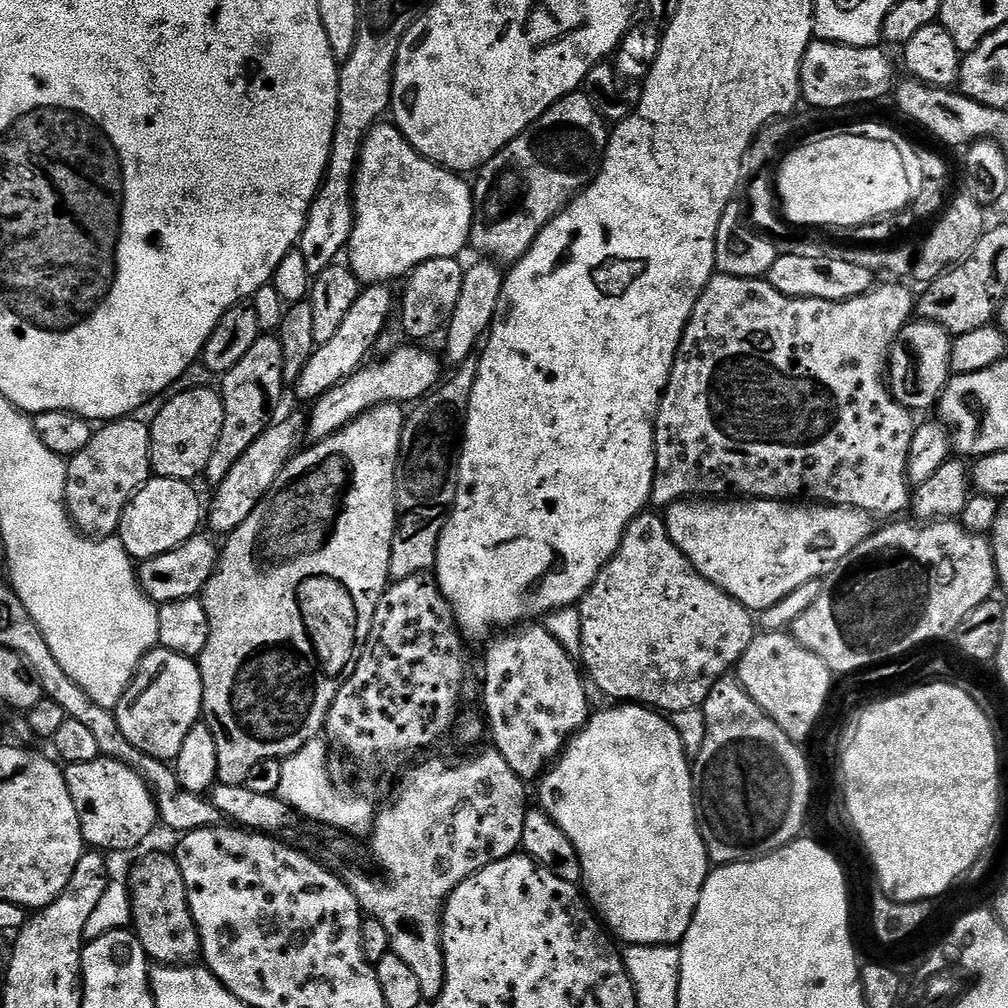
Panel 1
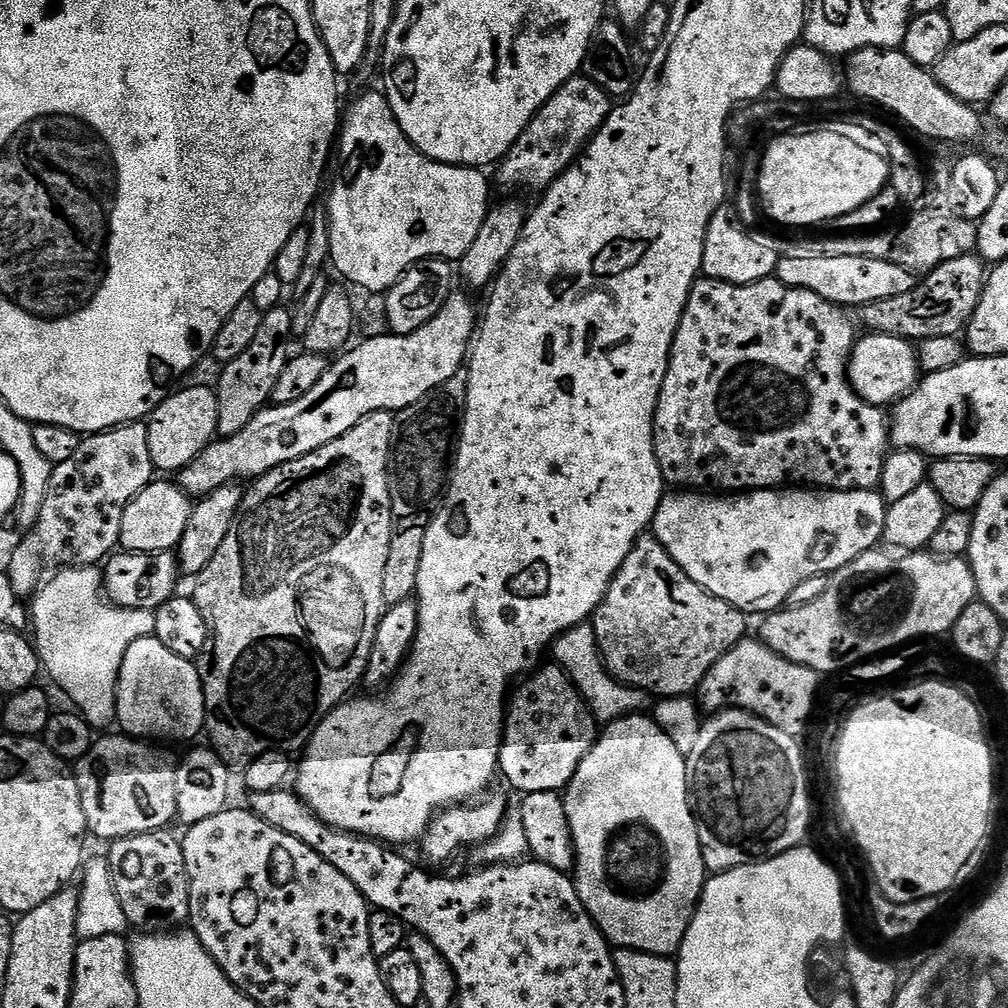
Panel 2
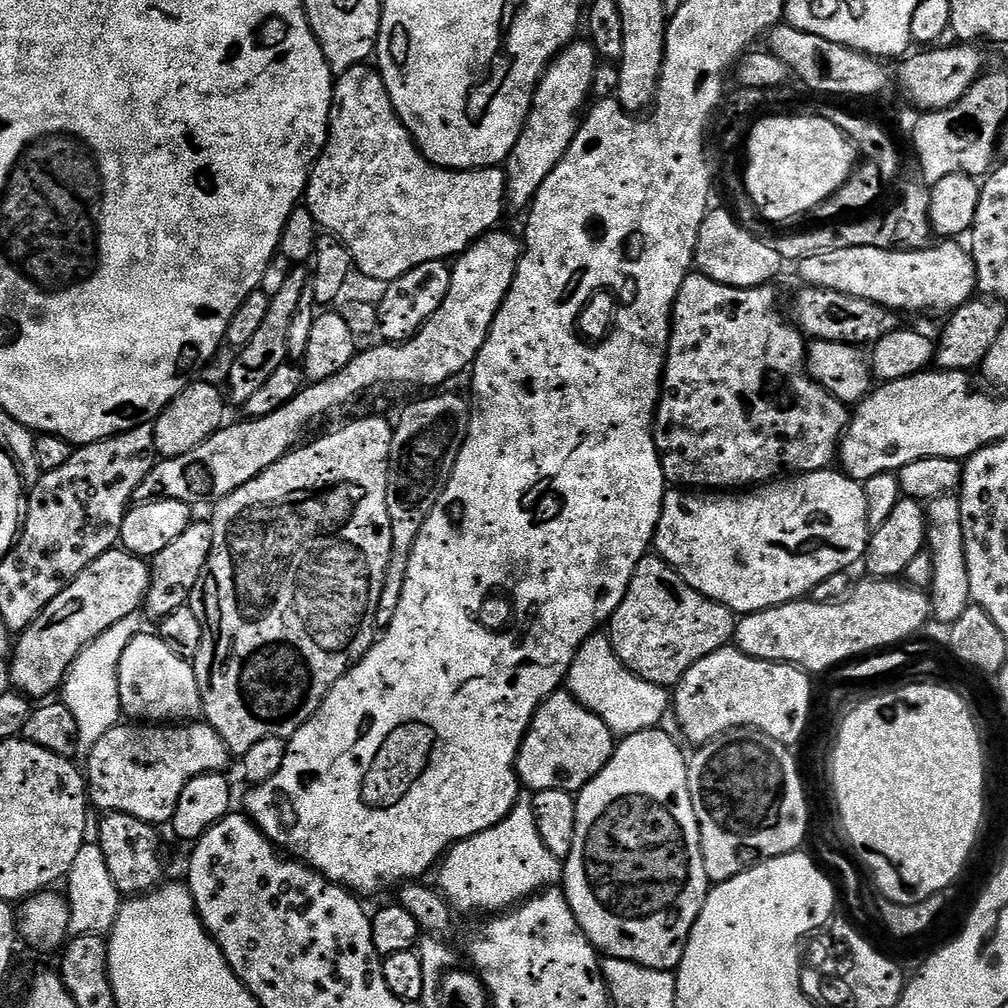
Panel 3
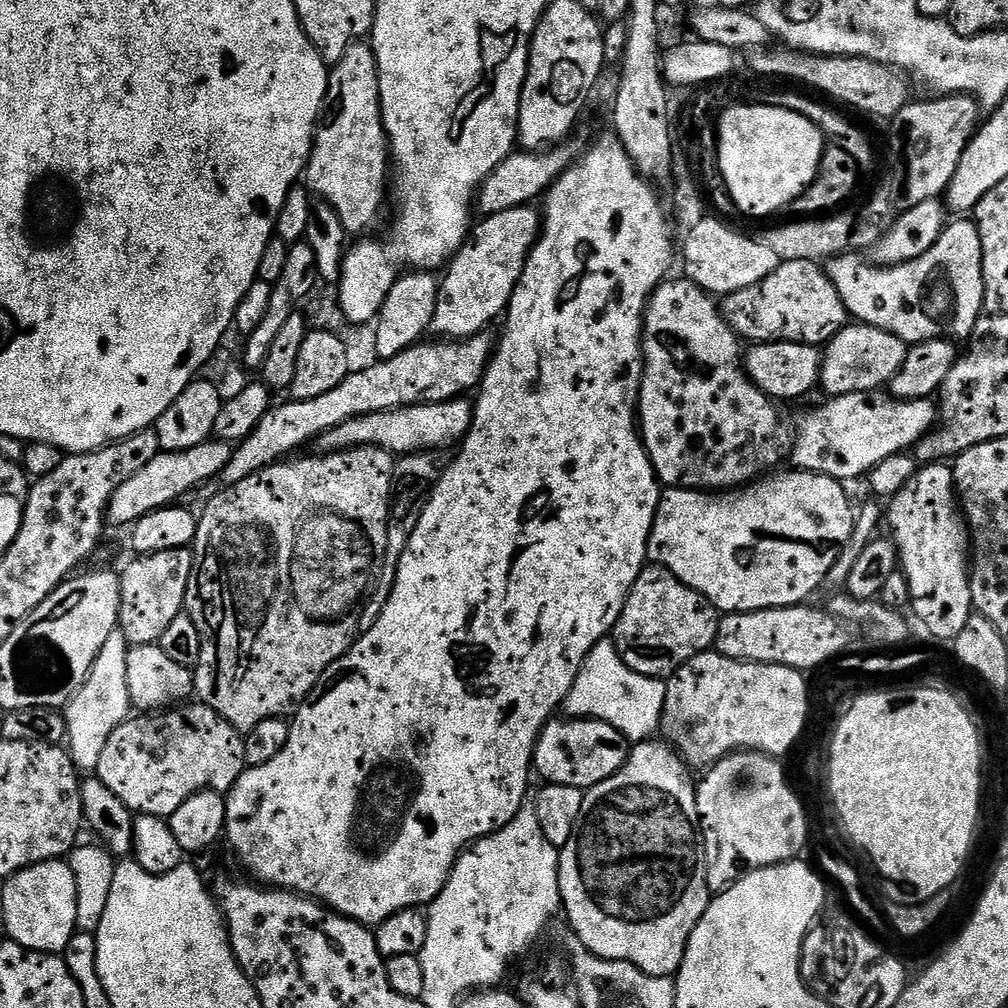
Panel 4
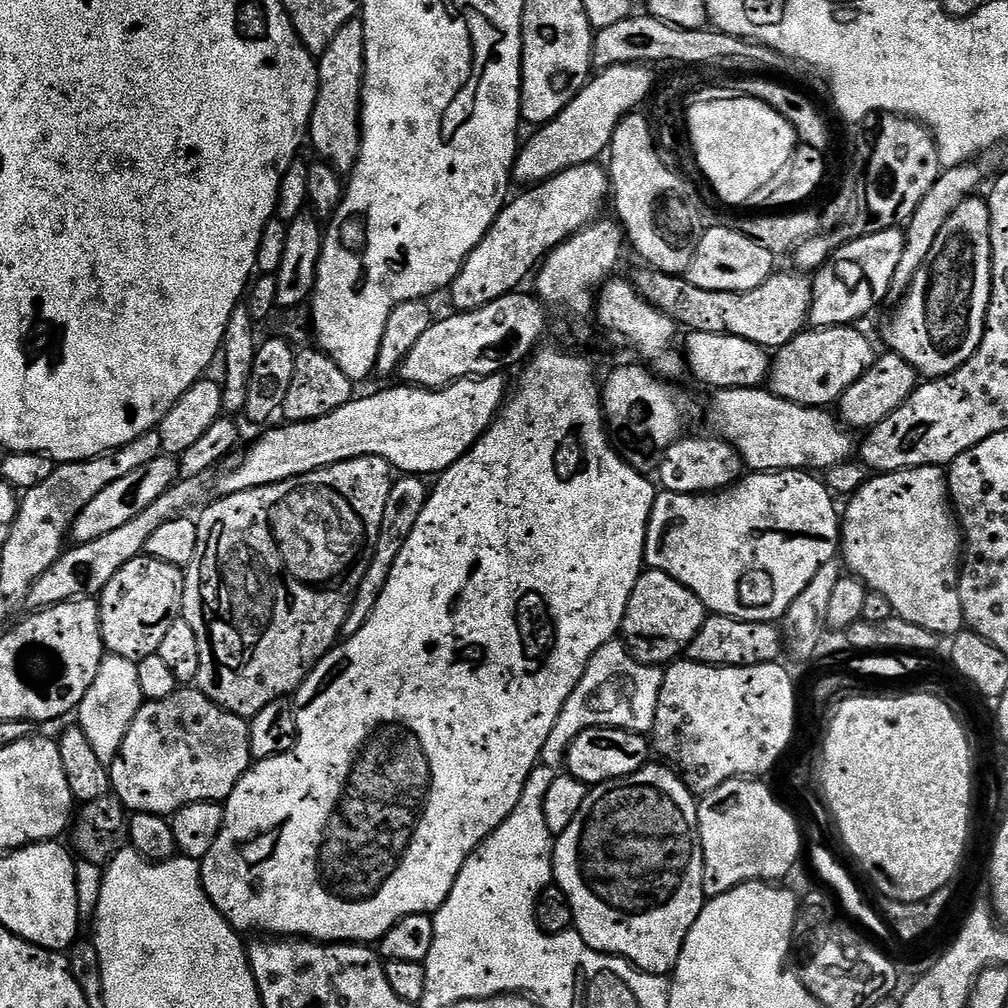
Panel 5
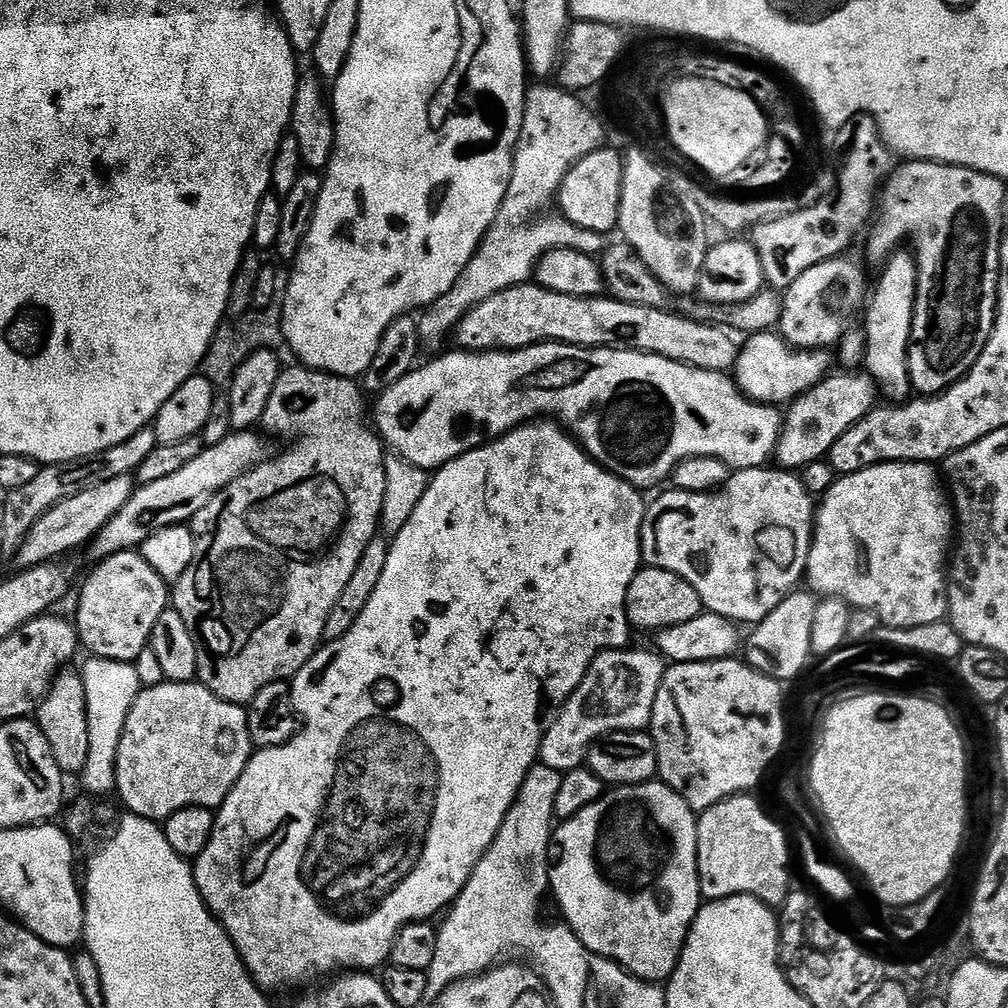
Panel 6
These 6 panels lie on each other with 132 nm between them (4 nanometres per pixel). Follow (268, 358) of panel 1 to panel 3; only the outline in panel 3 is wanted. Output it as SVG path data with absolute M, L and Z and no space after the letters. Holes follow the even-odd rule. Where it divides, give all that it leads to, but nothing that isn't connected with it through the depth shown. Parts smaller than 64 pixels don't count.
M296 266L291 269L282 282L282 290L271 293L270 310L262 322L262 326L250 338L250 342L239 349L234 358L234 367L230 370L230 378L226 385L226 396L236 406L242 406L264 383L274 375L278 366L289 363L288 339L290 338L290 322L294 319L294 309L302 298L302 290L310 283L310 272L307 267Z

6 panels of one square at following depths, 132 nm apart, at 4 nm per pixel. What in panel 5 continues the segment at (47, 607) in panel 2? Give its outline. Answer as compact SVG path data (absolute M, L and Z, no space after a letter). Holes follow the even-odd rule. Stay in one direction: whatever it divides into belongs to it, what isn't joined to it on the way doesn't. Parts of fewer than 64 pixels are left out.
M105 655L88 687L84 689L78 705L78 727L84 732L94 754L98 754L100 760L111 761L141 703L136 664L127 656Z

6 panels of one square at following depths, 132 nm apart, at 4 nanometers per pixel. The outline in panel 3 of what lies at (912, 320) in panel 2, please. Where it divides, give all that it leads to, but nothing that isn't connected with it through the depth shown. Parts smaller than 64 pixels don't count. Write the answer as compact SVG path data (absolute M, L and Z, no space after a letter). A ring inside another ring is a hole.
M804 286L801 289L792 304L791 315L794 317L796 327L804 333L805 337L812 340L875 346L882 338L886 338L886 334L895 332L901 327L901 317L882 304L875 304L857 296L847 296L829 288Z

